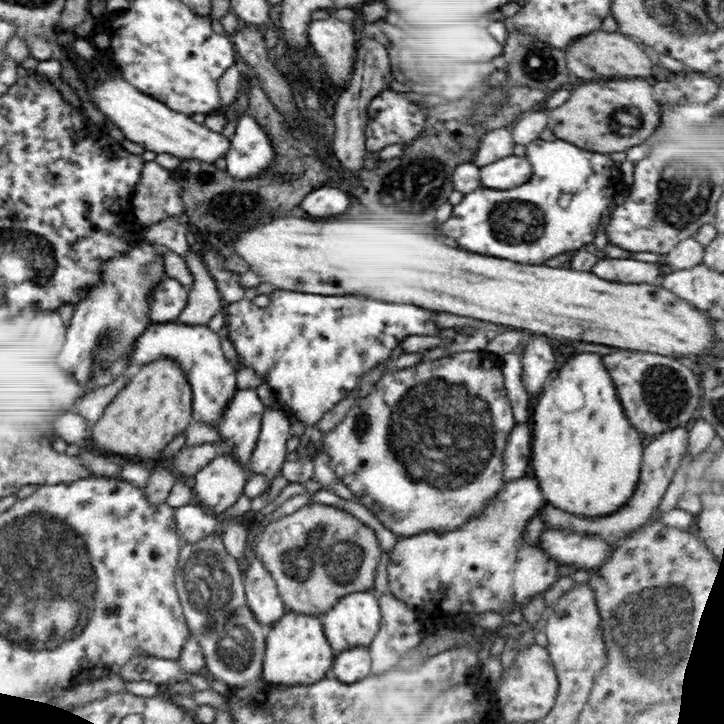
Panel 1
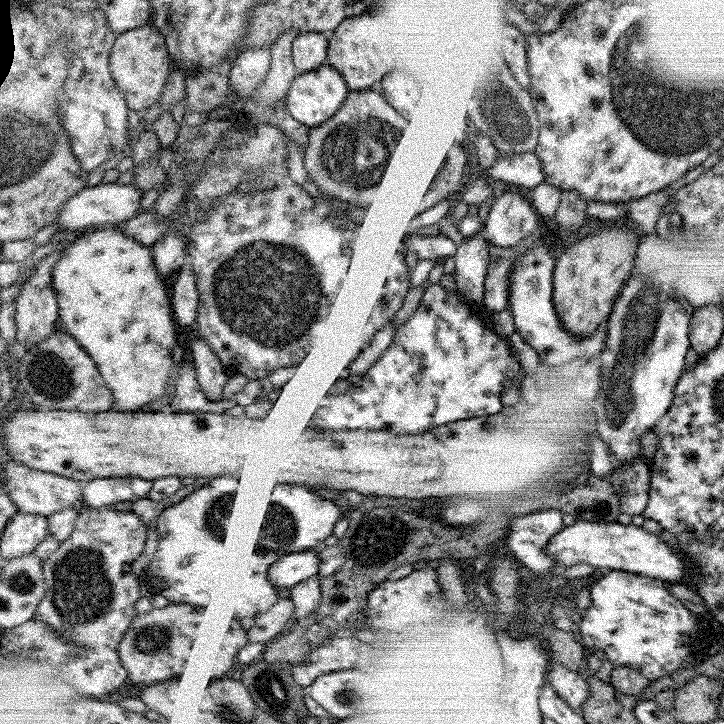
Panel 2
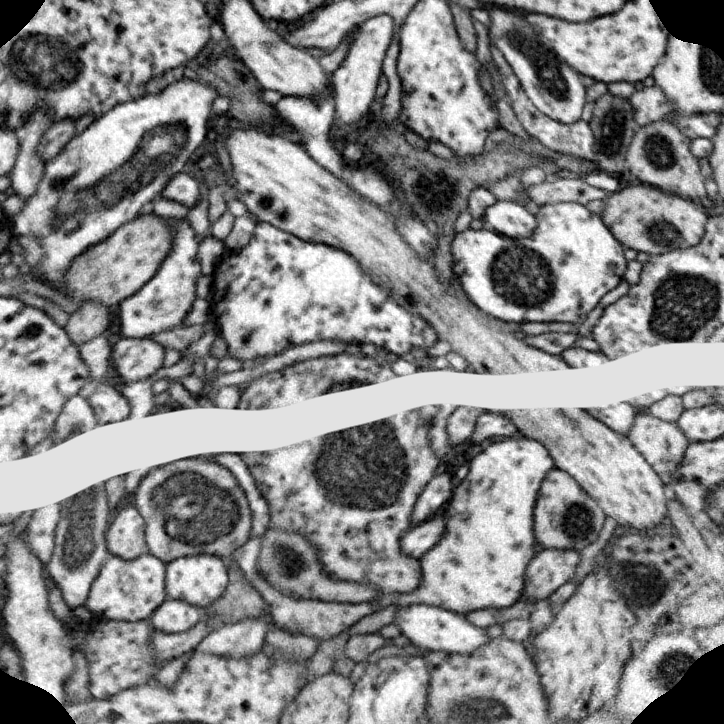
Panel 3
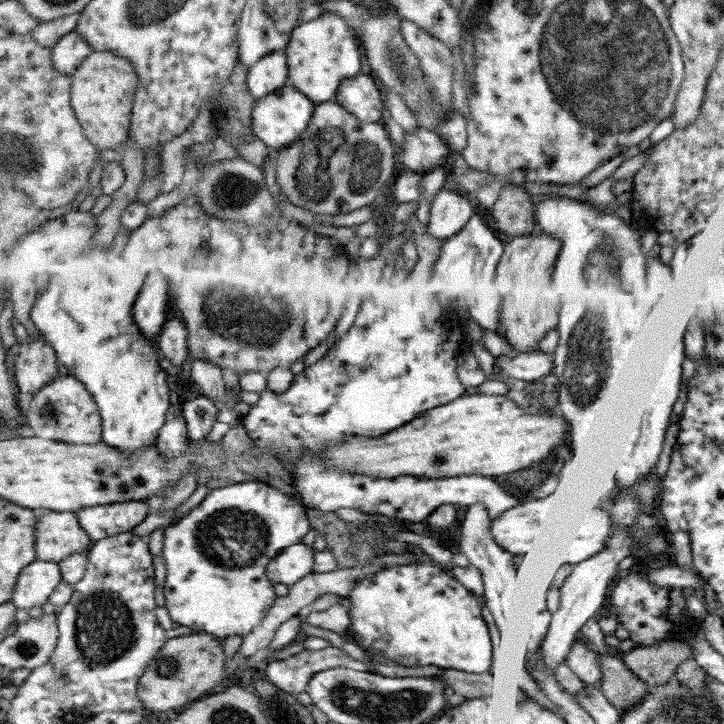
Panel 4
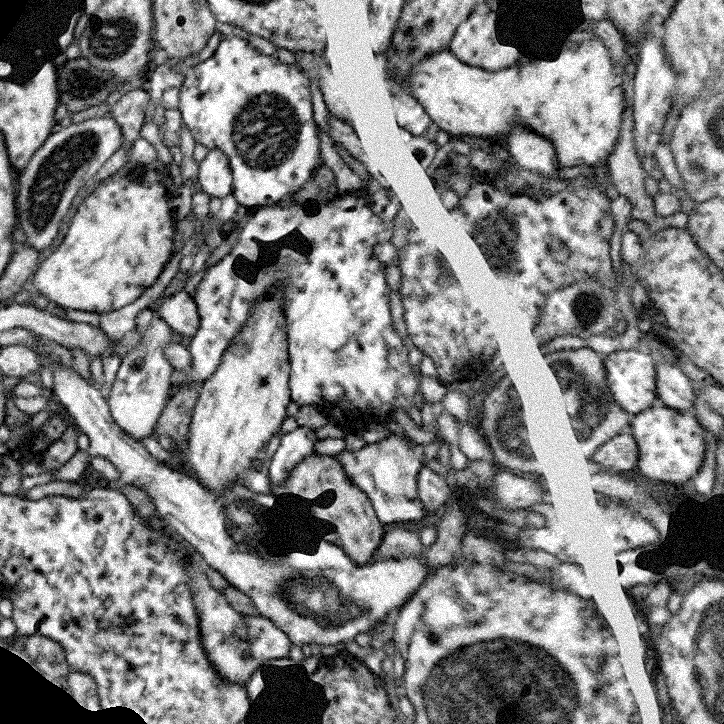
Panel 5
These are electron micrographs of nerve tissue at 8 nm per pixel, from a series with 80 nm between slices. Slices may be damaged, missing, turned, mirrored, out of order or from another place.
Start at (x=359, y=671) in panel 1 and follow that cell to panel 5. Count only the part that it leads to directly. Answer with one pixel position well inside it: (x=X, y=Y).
(x=673, y=389)

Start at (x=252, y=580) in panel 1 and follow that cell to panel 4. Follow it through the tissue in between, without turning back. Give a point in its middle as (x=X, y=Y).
(x=360, y=95)

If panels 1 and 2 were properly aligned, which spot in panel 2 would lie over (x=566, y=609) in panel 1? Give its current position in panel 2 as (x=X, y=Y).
(x=111, y=144)

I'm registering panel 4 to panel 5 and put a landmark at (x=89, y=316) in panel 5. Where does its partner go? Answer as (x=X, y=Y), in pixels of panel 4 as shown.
(x=483, y=604)

